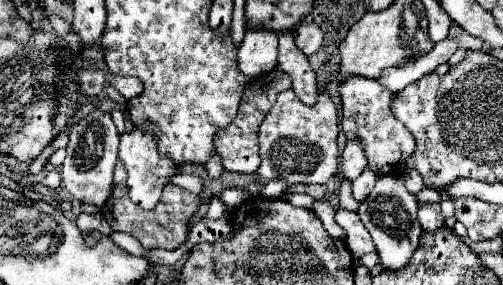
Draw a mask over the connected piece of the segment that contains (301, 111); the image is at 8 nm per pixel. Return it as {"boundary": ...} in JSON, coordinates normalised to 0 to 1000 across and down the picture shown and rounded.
{"boundary":[[[646,232],[626,260],[630,260],[630,365],[622,372],[598,365],[598,351],[590,351],[590,330],[583,316],[567,316],[555,330],[551,358],[531,393],[511,463],[519,582],[499,625],[515,639],[563,625],[575,646],[622,646],[622,639],[642,646],[666,625],[674,589],[674,526],[670,526],[674,442],[666,365],[654,323],[646,316],[662,260],[662,232]]]}

